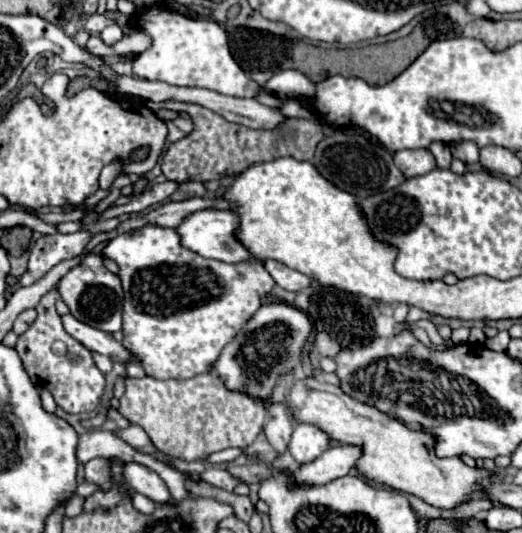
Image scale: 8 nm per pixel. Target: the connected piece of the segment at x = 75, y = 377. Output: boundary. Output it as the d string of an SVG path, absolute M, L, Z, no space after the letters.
M56 288L50 290L46 296L42 296L40 304L36 306L38 318L24 334L18 336L16 352L24 362L24 370L28 372L30 380L36 382L40 388L46 388L64 412L68 414L92 412L98 410L100 400L104 396L106 376L96 368L92 360L92 352L84 348L78 340L68 336L68 332L64 330L62 318L56 312L58 298L60 294Z

